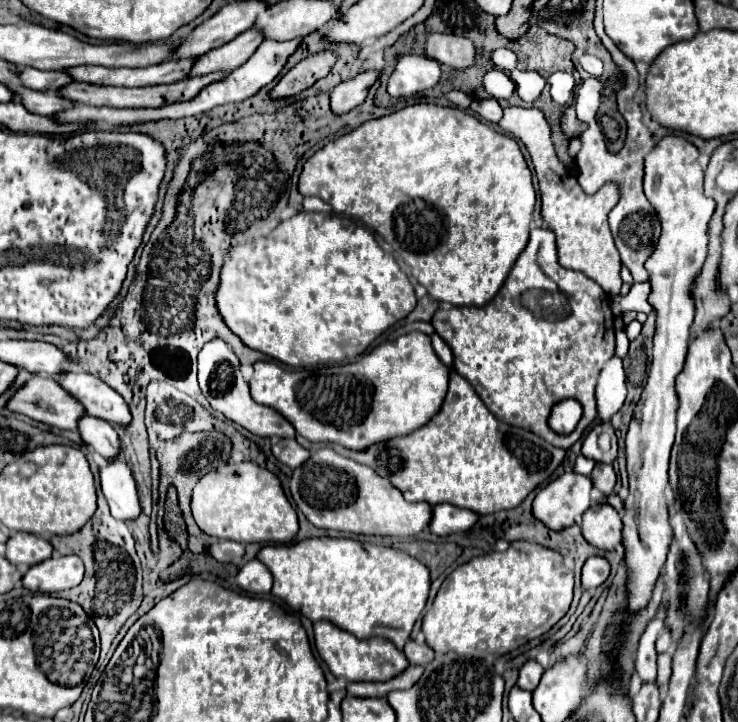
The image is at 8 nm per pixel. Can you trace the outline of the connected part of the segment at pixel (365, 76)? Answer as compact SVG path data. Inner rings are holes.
M366 70L366 72L360 72L356 76L340 82L330 94L332 110L336 114L344 114L344 112L350 112L352 108L356 108L358 104L362 104L368 94L368 88L378 80L378 76L380 76L380 72Z

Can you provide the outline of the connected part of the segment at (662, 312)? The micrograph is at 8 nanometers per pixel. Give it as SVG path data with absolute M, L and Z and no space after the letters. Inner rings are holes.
M680 136L662 138L654 150L646 156L644 188L646 198L654 206L662 232L660 240L646 260L652 292L648 296L650 306L656 312L656 334L652 346L652 366L644 392L634 408L632 422L626 434L626 458L630 492L626 496L626 516L622 518L626 564L630 568L628 578L628 610L638 612L650 600L654 582L666 562L668 546L672 542L672 528L668 522L666 488L668 488L668 460L676 434L676 410L678 392L676 376L684 370L690 326L694 322L694 286L696 278L708 256L708 226L716 210L716 202L704 194L704 170L698 164L698 150Z

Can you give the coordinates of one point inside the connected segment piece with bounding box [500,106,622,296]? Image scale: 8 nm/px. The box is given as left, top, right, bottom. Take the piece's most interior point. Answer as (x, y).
(580, 222)

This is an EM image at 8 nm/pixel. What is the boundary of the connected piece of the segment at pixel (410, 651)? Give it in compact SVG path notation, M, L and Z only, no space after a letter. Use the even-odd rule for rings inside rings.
M408 640L406 642L404 654L410 660L410 664L422 664L422 666L426 666L428 662L434 660L434 650L428 644L418 644L416 640Z

